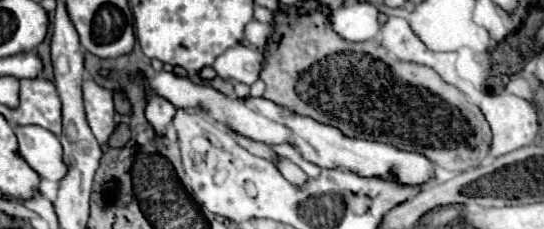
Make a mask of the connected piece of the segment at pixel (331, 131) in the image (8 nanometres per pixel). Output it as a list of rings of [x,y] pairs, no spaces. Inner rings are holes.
[[[161,71],[157,77],[149,79],[149,87],[153,89],[153,93],[169,99],[175,107],[203,107],[207,109],[207,113],[217,119],[223,125],[229,125],[233,131],[251,137],[255,141],[261,143],[289,143],[293,147],[297,147],[303,157],[319,167],[345,167],[349,171],[355,171],[359,175],[383,175],[387,177],[389,171],[395,171],[401,183],[427,183],[429,179],[433,179],[433,165],[431,161],[427,161],[427,157],[419,155],[419,153],[407,153],[407,151],[397,151],[391,145],[379,143],[379,141],[361,141],[361,139],[349,139],[345,137],[339,129],[329,127],[329,125],[321,125],[309,117],[301,117],[291,113],[289,109],[283,109],[267,99],[229,99],[223,93],[205,87],[205,85],[195,85],[189,79],[177,77],[175,73],[165,73]]]

